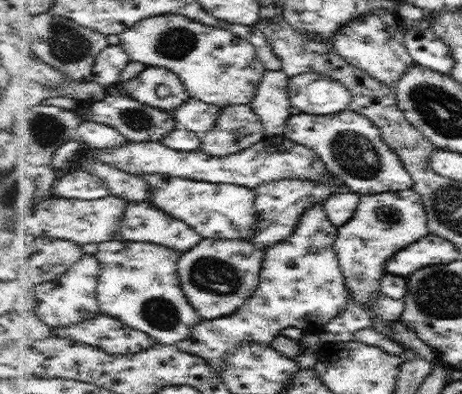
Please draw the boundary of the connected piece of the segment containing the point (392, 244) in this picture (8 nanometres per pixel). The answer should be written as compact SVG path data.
M415 188L404 191L389 191L376 195L363 195L361 206L357 214L345 226L339 228L337 250L341 260L342 270L346 273L346 280L350 294L364 307L375 307L374 304L382 301L385 297L382 289L382 280L388 276L388 263L400 251L413 245L427 235L431 234L429 214L425 199Z

